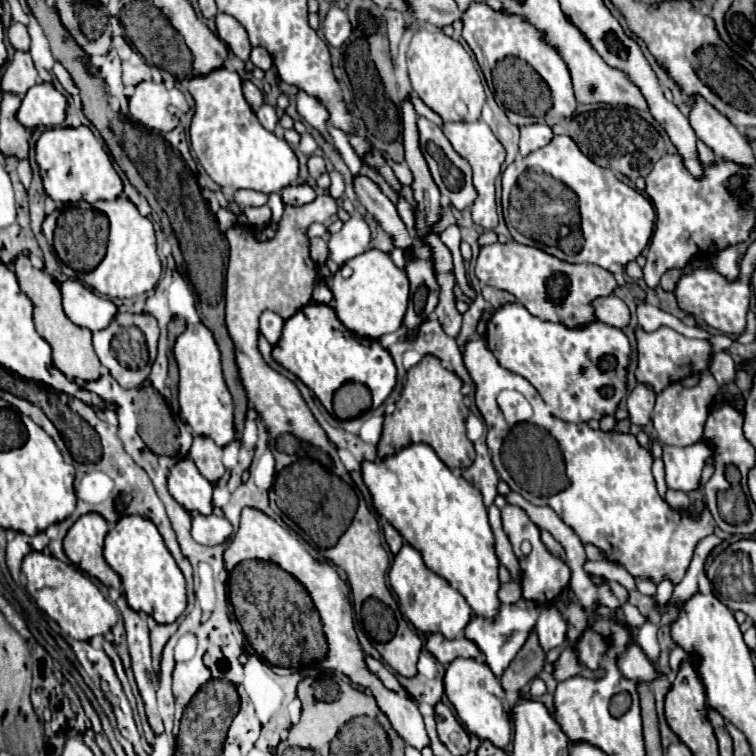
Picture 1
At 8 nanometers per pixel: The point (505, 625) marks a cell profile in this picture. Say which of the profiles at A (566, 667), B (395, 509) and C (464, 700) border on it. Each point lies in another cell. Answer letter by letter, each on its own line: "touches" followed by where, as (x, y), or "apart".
A: apart
B: touches (490, 619)
C: touches (491, 670)

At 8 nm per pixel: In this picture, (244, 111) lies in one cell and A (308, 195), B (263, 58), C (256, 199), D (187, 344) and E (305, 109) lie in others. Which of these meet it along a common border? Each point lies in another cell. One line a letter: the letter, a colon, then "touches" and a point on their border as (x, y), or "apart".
A: touches (287, 185)
B: apart
C: touches (251, 189)
D: apart
E: apart

